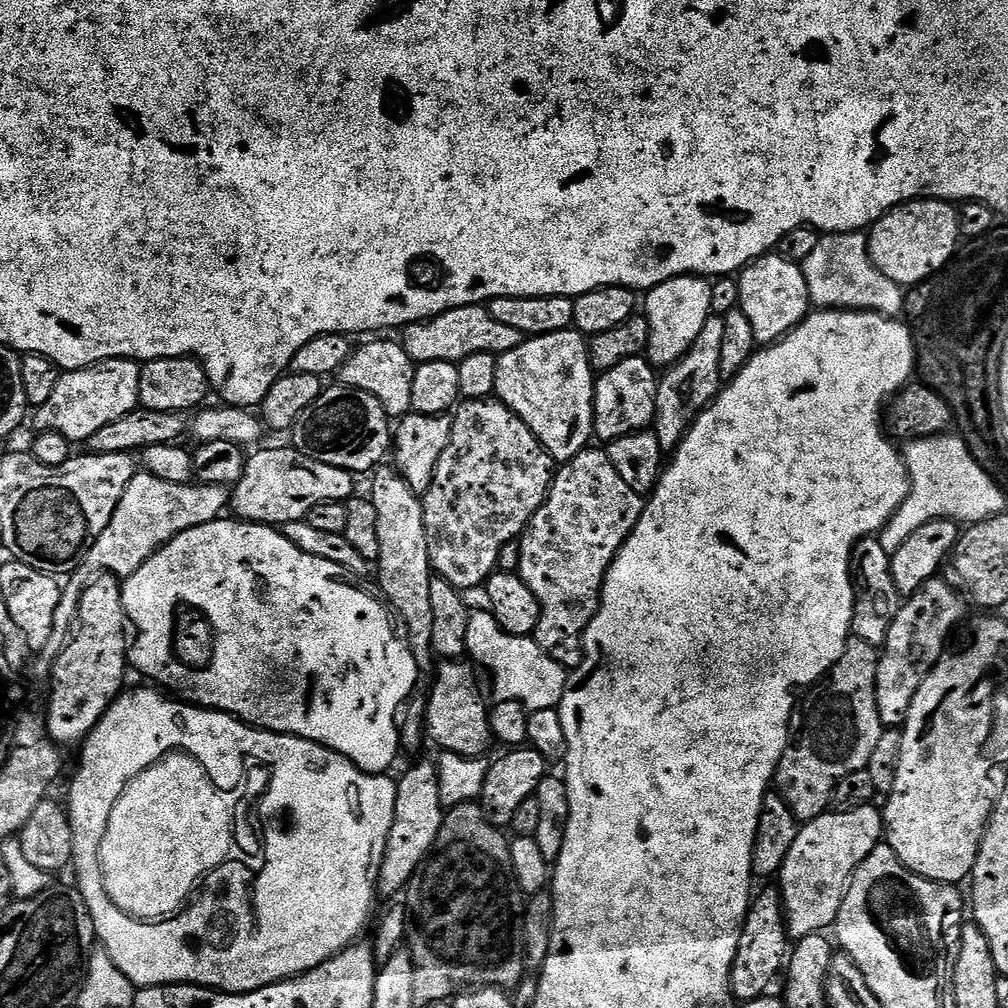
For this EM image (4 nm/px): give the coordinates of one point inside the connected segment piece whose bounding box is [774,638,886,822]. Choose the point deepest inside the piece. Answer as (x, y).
(835, 727)

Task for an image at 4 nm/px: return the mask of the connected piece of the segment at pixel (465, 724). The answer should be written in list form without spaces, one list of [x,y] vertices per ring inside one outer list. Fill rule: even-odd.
[[[472,662],[441,663],[440,673],[432,684],[432,693],[428,696],[428,709],[423,709],[422,719],[426,725],[426,736],[444,752],[453,752],[456,756],[480,758],[488,747],[493,747],[492,731],[488,725],[489,701],[484,701],[476,691],[480,688],[480,676],[477,665]]]

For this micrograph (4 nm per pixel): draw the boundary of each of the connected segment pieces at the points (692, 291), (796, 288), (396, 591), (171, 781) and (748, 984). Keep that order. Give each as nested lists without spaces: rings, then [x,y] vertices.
[[[676,276],[656,288],[647,289],[642,312],[650,326],[646,356],[653,365],[671,366],[688,353],[694,338],[698,338],[702,326],[706,326],[709,316],[713,315],[711,293],[712,284],[703,276]]]
[[[779,254],[759,256],[743,269],[738,276],[740,282],[739,308],[746,314],[750,327],[754,329],[757,345],[767,346],[784,339],[794,331],[810,312],[808,287],[803,267]]]
[[[393,467],[378,468],[372,478],[370,499],[378,515],[379,558],[376,567],[383,592],[381,595],[397,615],[400,614],[406,626],[406,642],[416,658],[416,664],[424,670],[434,654],[434,610],[430,597],[430,582],[434,573],[429,562],[423,501]]]
[[[186,754],[176,756],[176,760],[168,760],[168,764],[160,761],[152,764],[128,783],[110,815],[101,846],[105,890],[125,914],[139,921],[159,922],[165,919],[193,895],[194,889],[208,873],[231,857],[228,855],[232,852],[234,840],[225,831],[226,808],[217,793],[214,783],[197,767],[195,759]]]
[[[775,887],[768,888],[765,892],[757,891],[751,904],[748,905],[748,917],[744,920],[744,929],[738,942],[738,954],[734,958],[734,966],[730,974],[730,986],[732,994],[737,1001],[747,1002],[759,1000],[761,996],[769,991],[768,987],[776,980],[776,975],[781,975],[786,961],[790,956],[790,937],[784,923],[784,901]]]

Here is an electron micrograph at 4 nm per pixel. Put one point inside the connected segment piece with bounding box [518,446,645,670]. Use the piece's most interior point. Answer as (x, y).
(566, 550)

